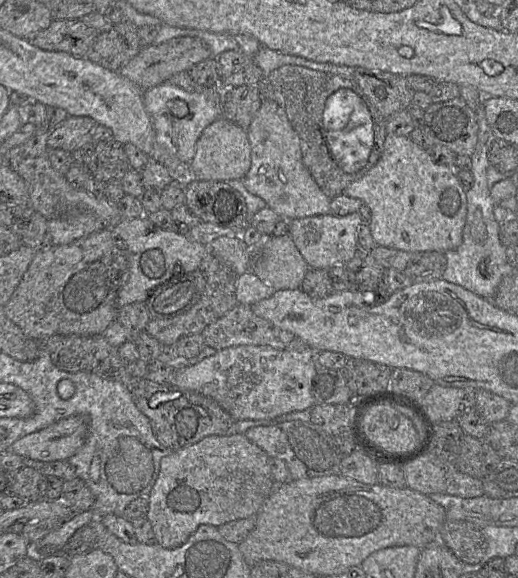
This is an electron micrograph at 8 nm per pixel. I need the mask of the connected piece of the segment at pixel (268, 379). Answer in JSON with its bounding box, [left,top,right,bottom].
[172,345,317,420]

